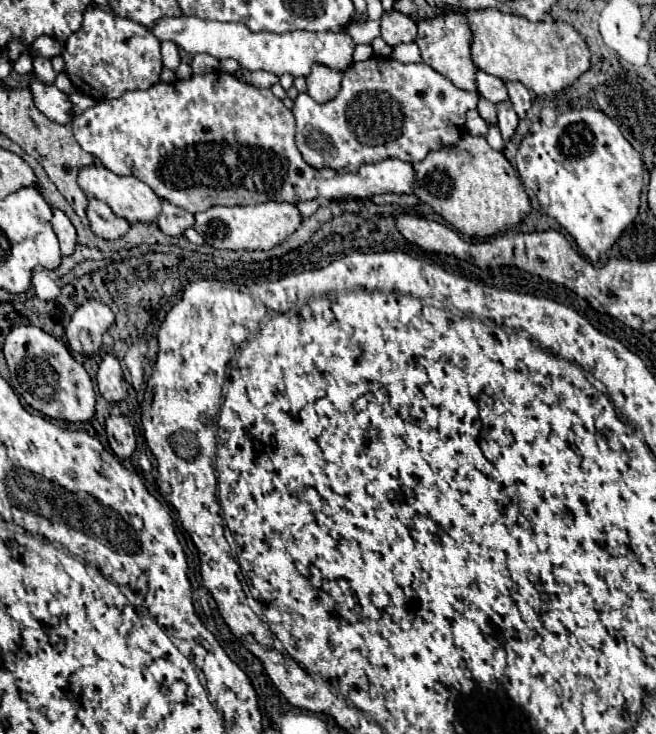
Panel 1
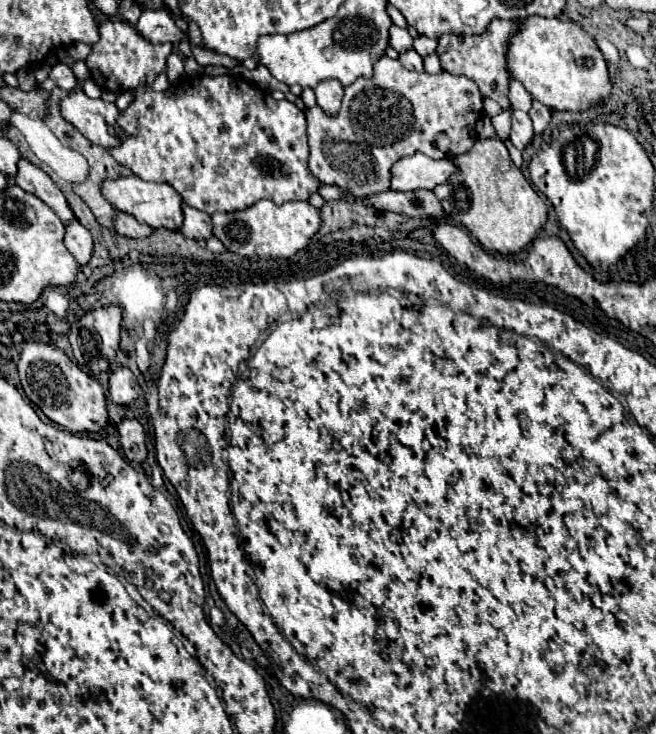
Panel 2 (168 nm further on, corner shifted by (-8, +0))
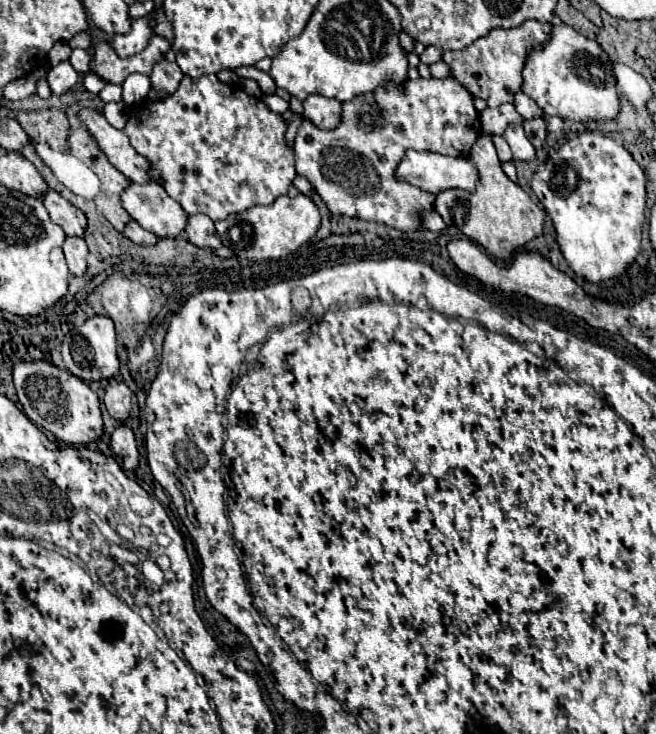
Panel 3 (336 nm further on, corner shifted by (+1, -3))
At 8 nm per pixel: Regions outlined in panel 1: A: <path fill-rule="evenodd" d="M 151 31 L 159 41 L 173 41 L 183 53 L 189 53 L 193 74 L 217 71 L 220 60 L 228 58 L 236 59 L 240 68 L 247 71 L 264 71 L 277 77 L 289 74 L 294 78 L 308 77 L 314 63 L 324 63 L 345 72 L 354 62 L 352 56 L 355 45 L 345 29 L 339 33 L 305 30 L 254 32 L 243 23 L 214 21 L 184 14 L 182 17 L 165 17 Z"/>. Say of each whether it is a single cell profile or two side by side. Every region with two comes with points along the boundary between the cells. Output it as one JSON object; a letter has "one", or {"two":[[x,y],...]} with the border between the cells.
{"A":{"two":[[189,57],[198,52],[206,52],[219,60]]}}

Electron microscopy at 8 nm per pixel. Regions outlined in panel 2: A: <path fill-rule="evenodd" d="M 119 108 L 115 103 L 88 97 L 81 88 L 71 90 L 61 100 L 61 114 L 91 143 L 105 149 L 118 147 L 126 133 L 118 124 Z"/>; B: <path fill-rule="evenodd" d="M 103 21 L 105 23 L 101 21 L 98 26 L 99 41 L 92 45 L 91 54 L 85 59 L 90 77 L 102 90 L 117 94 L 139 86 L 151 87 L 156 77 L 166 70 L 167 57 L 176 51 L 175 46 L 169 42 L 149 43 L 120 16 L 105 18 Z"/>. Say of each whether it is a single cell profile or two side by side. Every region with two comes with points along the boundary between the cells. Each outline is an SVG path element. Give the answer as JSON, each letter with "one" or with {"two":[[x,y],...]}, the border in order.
{"A":"one","B":"one"}

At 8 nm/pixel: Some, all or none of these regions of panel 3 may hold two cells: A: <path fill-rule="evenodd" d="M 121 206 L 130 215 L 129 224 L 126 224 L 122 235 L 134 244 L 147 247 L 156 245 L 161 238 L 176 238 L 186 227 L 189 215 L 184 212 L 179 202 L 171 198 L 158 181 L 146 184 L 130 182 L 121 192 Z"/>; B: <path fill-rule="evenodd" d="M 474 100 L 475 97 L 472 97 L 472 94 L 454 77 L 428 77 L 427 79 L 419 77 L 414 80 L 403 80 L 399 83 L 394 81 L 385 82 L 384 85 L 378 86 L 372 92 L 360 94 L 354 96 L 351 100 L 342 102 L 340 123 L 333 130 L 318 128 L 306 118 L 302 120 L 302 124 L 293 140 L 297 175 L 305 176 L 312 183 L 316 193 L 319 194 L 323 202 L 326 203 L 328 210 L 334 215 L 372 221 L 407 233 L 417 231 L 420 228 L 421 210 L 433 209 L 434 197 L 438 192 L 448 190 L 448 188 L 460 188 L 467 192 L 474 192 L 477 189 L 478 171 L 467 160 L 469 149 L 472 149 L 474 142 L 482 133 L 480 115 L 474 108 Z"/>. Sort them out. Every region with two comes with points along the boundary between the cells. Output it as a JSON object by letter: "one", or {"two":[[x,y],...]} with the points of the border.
{"A":{"two":[[131,219],[135,219],[145,229],[153,232],[159,238]]},"B":{"two":[[466,157],[412,148],[402,156],[394,168],[394,178],[434,195]]}}

